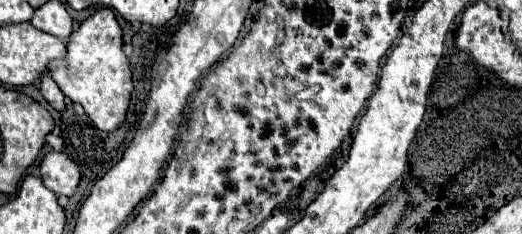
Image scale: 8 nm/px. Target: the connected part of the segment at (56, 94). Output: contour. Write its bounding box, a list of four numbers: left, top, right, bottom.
[40,74,64,110]

